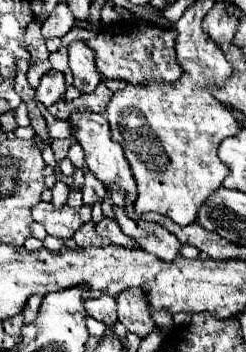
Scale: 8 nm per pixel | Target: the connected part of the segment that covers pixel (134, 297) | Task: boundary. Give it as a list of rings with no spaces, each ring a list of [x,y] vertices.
[[[125,290],[117,296],[117,312],[119,312],[119,322],[125,324],[129,332],[135,332],[137,336],[147,336],[155,322],[151,318],[149,302],[145,302],[145,294],[141,290]]]

